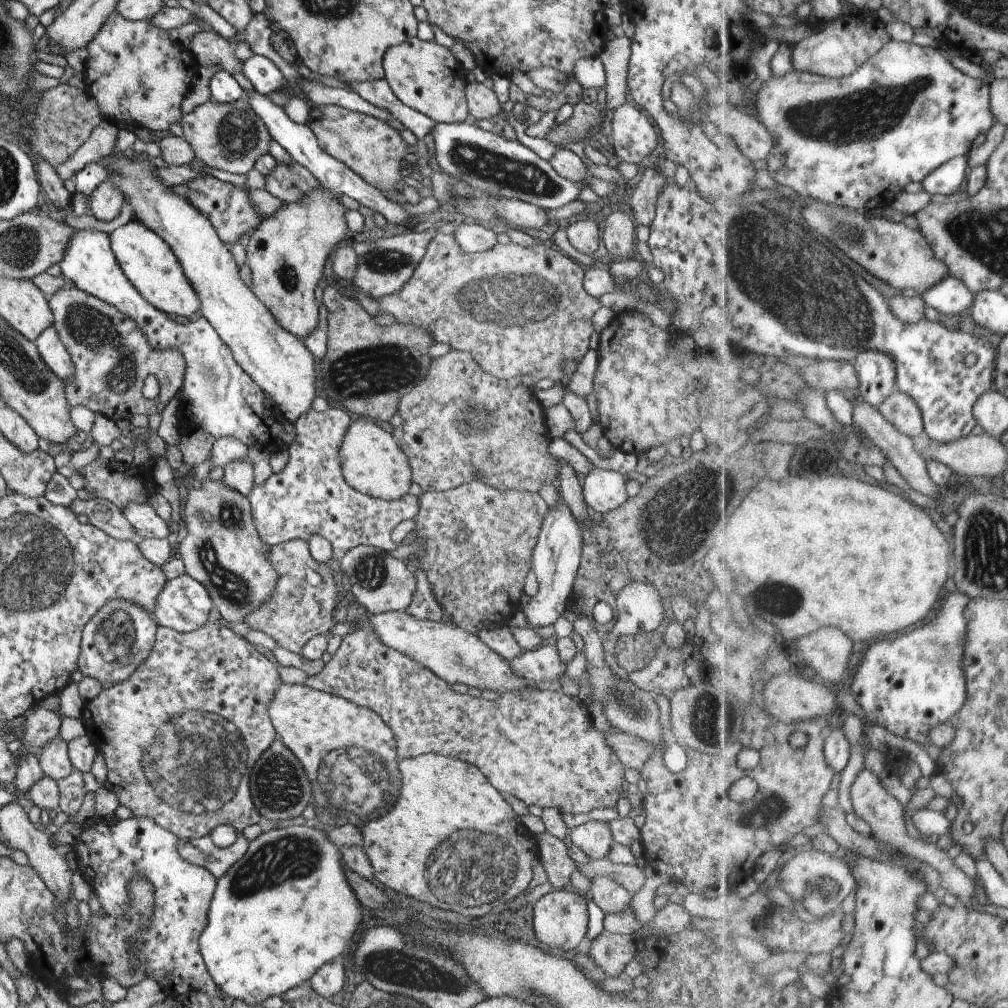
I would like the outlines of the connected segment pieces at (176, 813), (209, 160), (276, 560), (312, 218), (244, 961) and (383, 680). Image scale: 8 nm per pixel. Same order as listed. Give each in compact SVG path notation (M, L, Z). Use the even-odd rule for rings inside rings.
M207 621L201 628L188 633L177 633L167 627L156 627L153 646L147 654L147 660L143 660L125 682L101 689L95 698L83 704L80 713L86 735L93 745L99 748L104 758L107 771L105 784L107 789L117 796L118 804L129 808L133 817L151 818L155 824L159 824L161 828L184 841L209 835L217 825L229 825L236 833L241 833L246 826L256 823L260 816L251 800L248 775L257 758L278 738L267 714L267 706L275 690L282 683L276 668L277 664L257 652L253 644L249 644L243 636L233 633L230 626L222 621Z
M242 96L230 103L218 103L210 98L188 114L182 115L179 123L182 137L191 146L194 158L229 175L235 174L237 178L251 170L254 161L263 152L268 152L269 142L272 140L261 118L255 116L255 111L249 108Z
M295 539L270 546L267 560L277 574L277 584L271 598L255 612L249 612L243 624L254 631L261 631L273 638L277 647L299 653L303 645L312 636L328 636L333 626L333 612L337 606L337 588L329 565L315 562L308 551L308 546L303 540ZM277 614L285 618L277 618Z
M319 184L317 190L307 192L299 202L283 202L275 214L269 214L262 218L255 226L249 237L245 251L245 265L250 272L251 290L253 294L269 310L273 318L289 334L302 340L305 336L313 333L318 324L323 322L323 311L315 302L313 290L323 274L323 266L330 252L341 245L343 240L349 236L345 224L344 209L338 202L338 195Z
M312 822L303 825L285 826L285 828L274 828L267 832L263 832L249 841L249 846L245 850L245 854L236 860L227 868L227 872L216 879L215 890L213 891L209 906L207 907L207 924L199 936L199 952L206 966L207 974L213 980L217 990L227 996L227 1001L235 998L242 1000L245 1004L252 1006L263 1002L265 998L269 998L273 994L280 996L294 986L300 985L302 982L308 981L315 970L325 963L330 963L340 959L341 955L347 952L352 944L351 937L361 925L360 904L357 904L351 886L345 880L344 865L342 864L341 852L339 848L330 842L325 832L317 827L311 826Z
M360 610L359 613L361 614L357 615L356 620L349 622L353 629L352 632L341 636L340 645L331 655L331 659L323 665L323 668L321 668L317 674L307 675L307 678L301 684L319 692L339 696L345 700L349 700L349 702L352 702L357 706L372 710L387 725L387 728L393 732L396 754L399 760L413 758L425 753L437 753L459 759L461 762L475 766L475 768L487 778L490 785L501 794L509 794L509 796L513 796L517 798L517 800L523 802L525 806L534 804L542 809L555 808L560 814L585 814L595 808L615 807L615 803L619 798L621 782L624 780L624 766L615 756L615 752L611 750L611 746L607 746L603 733L597 731L593 727L591 717L589 716L589 712L587 712L587 707L577 697L569 698L569 696L564 695L562 691L552 692L548 690L540 691L537 689L525 690L525 692L521 692L521 694L519 694L519 692L504 692L500 693L495 699L487 701L481 697L470 696L468 693L461 694L452 691L450 690L450 685L443 682L440 678L437 678L431 670L423 668L419 662L415 662L415 660L409 658L407 654L401 654L401 652L393 650L393 648L389 648L389 646L385 646L383 642L377 638L375 630L371 628L368 612Z

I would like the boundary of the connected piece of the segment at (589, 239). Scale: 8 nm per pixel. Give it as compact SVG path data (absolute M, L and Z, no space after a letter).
M588 218L564 223L567 240L575 250L595 256L601 252L600 229L597 222Z

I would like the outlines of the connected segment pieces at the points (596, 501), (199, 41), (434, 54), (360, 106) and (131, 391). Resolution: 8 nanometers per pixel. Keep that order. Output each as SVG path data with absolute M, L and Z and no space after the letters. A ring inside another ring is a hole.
M594 467L580 481L586 506L597 514L615 510L627 500L623 475L617 471Z
M215 31L197 32L187 49L199 67L219 66L231 76L241 72L241 63L233 54L234 47Z
M417 37L407 39L397 45L390 46L383 54L383 79L386 80L395 98L405 106L427 116L434 123L461 123L470 120L465 100L465 76L467 72L449 52L449 48L434 41L423 41Z
M301 76L301 82L299 82L299 88L301 88L301 94L309 100L311 105L340 106L341 108L353 112L357 111L382 121L393 118L387 110L371 106L369 102L365 102L358 94L347 89L325 86L321 82L313 83L303 78L303 76Z
M69 282L47 299L47 306L53 316L52 327L73 364L73 378L64 386L70 407L84 406L115 422L129 420L133 414L158 414L177 394L185 368L181 354L177 350L159 352L147 346L147 340L135 322L114 306L85 294ZM149 376L159 385L159 392L152 400L141 394L143 380Z

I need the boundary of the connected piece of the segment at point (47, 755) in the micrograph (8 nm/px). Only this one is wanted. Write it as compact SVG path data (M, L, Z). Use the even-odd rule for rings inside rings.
M56 736L43 745L39 752L39 768L45 778L51 778L53 782L59 782L71 774L72 764L67 754L66 739Z

